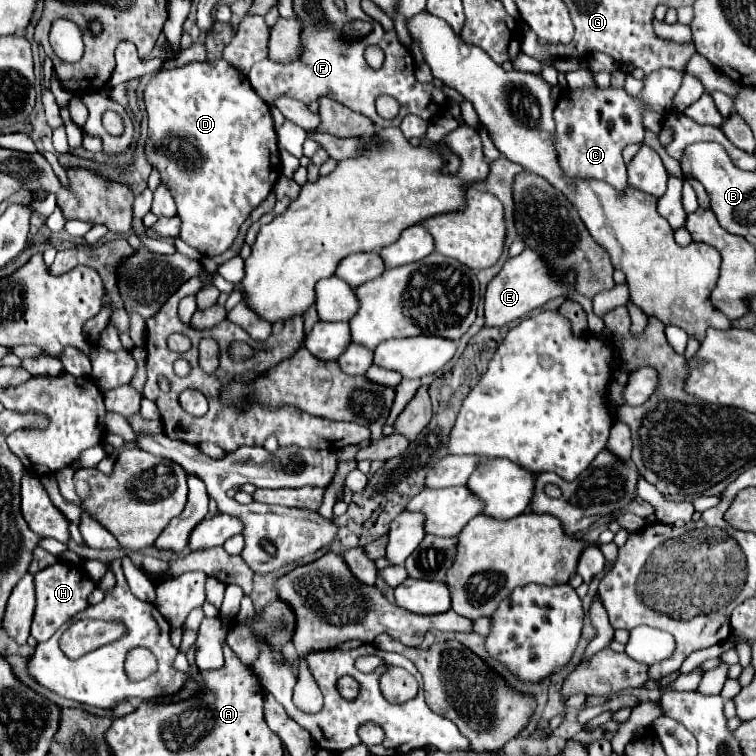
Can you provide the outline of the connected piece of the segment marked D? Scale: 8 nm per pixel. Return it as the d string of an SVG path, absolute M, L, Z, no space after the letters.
M225 59L193 61L183 67L159 69L143 91L143 103L149 115L145 157L151 167L161 173L161 183L169 187L177 203L181 217L179 237L203 257L221 255L231 247L251 211L271 193L281 173L277 133L267 103Z

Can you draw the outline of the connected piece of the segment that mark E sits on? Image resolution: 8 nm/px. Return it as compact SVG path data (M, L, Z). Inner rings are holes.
M525 249L521 255L507 259L503 269L487 285L487 291L485 291L485 325L487 327L507 325L507 323L517 321L517 319L529 315L531 311L539 309L549 299L565 297L565 295L571 297L569 285L567 283L559 285L559 281L555 281L555 277L551 277L551 273L547 271L541 257L535 251Z

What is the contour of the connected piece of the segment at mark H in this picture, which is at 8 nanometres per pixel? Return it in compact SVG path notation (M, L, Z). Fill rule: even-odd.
M59 561L35 575L35 597L37 597L37 607L33 615L33 625L31 625L31 635L41 643L47 641L63 623L67 623L71 617L81 613L87 607L87 595L95 589L95 583L87 579L85 573L79 571L75 563L69 561Z

